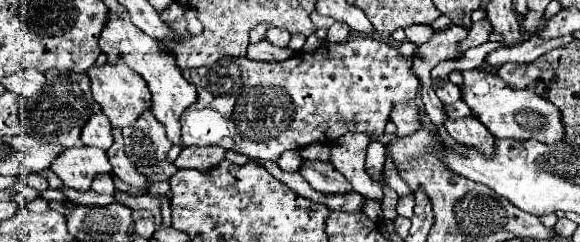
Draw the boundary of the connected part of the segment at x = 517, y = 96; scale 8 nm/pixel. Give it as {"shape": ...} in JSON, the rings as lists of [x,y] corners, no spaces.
{"shape":[[[484,69],[464,71],[464,101],[468,107],[478,113],[478,119],[490,129],[498,139],[528,141],[536,139],[542,143],[558,143],[564,137],[564,127],[560,121],[560,111],[532,91],[514,91],[510,89],[496,73]]]}

